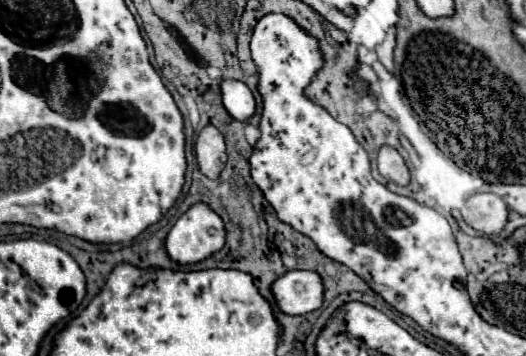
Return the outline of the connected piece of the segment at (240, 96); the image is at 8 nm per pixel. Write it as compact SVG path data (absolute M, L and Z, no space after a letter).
M222 81L222 101L228 113L238 121L248 121L256 111L252 91L242 81Z

